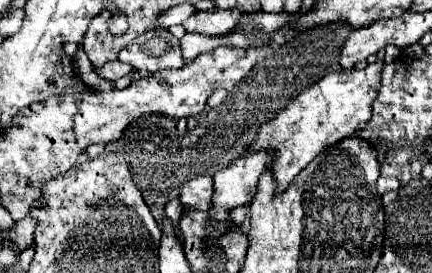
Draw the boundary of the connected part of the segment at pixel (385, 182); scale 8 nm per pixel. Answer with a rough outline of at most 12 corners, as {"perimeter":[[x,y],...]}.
{"perimeter":[[395,177],[377,179],[379,195],[397,191],[399,181]]}

